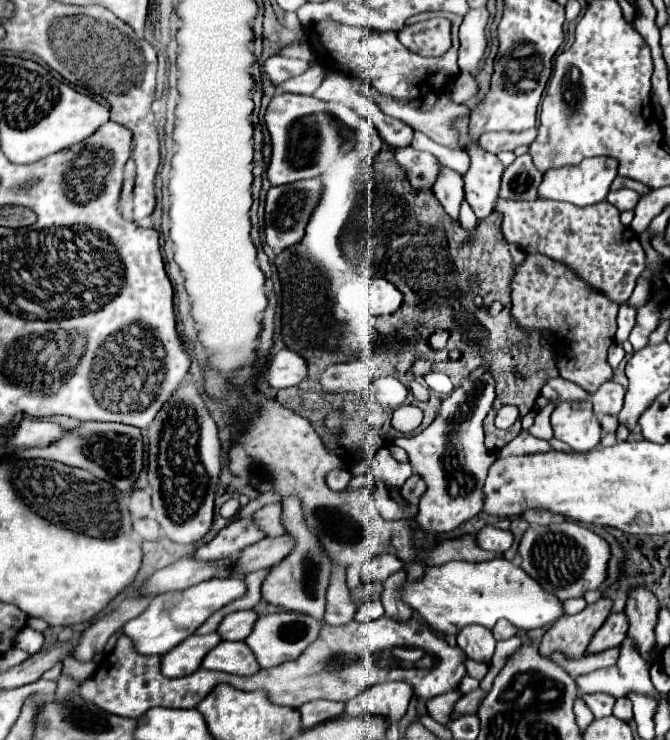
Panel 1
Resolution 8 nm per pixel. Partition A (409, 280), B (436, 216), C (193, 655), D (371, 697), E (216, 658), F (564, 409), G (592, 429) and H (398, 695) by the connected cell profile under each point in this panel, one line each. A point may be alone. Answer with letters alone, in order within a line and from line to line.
A B
C
D H
E
F G

